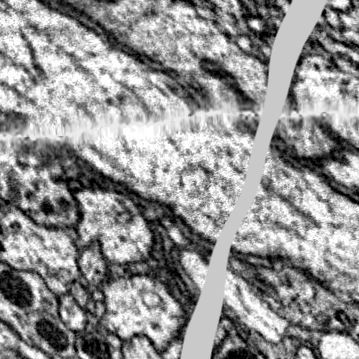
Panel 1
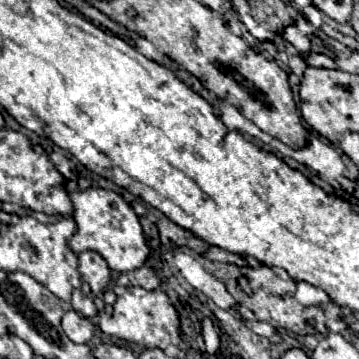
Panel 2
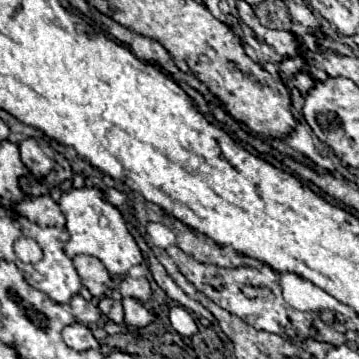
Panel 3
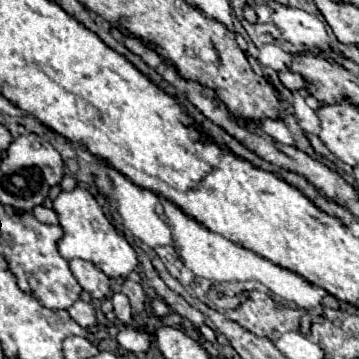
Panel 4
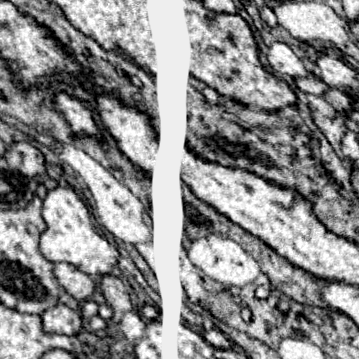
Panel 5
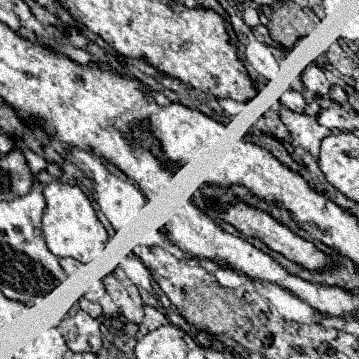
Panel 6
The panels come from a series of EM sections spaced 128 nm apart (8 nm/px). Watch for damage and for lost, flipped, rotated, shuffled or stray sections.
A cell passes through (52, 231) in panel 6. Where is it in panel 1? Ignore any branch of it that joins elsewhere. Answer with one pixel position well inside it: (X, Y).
(128, 243)

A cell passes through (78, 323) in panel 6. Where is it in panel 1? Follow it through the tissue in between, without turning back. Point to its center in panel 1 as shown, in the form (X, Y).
(79, 293)

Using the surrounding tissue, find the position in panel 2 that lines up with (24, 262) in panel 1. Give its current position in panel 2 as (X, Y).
(25, 264)

